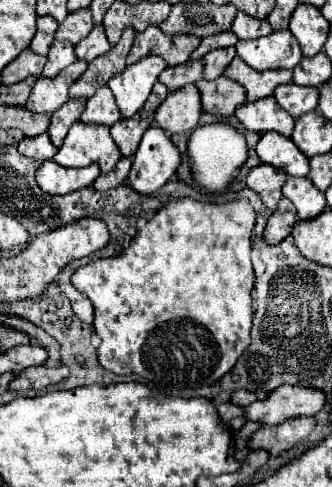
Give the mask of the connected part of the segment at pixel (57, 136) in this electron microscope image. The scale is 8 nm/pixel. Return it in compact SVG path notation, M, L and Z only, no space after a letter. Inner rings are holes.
M69 100L65 106L61 106L59 110L55 110L51 114L51 124L49 124L47 134L57 148L61 148L61 144L67 136L67 130L71 128L73 122L79 120L83 108L85 108L85 100Z

